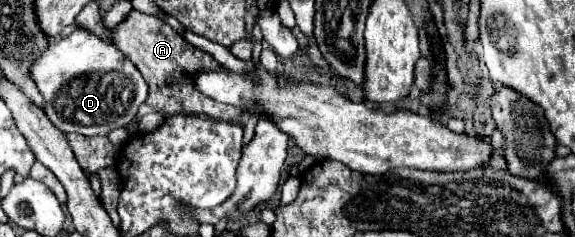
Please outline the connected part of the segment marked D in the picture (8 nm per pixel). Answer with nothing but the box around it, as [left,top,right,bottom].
[32,27,148,135]

